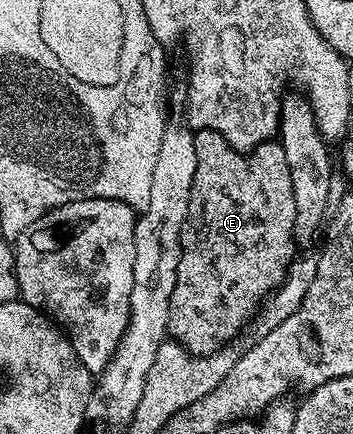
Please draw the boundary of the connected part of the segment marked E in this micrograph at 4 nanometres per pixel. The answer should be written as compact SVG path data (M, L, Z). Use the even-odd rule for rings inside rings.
M197 129L193 132L194 155L196 170L192 180L192 190L188 200L188 218L184 221L184 230L180 232L180 258L178 259L178 279L174 283L174 295L170 295L170 311L168 312L167 336L184 346L193 354L209 354L217 349L223 349L240 333L244 324L251 322L257 316L258 310L266 298L280 288L286 279L288 268L292 265L298 253L294 235L294 186L290 184L290 167L286 163L286 151L280 146L279 140L264 141L258 147L247 151L230 147L218 131Z

